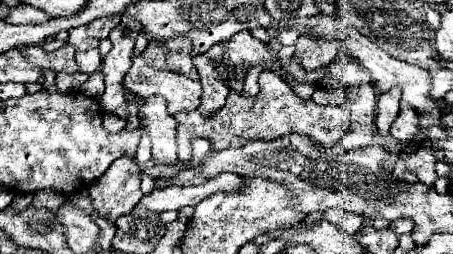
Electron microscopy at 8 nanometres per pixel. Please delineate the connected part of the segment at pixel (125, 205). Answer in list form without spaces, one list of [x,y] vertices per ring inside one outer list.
[[[127,156],[115,160],[115,164],[99,176],[97,184],[89,188],[89,194],[93,198],[93,208],[109,222],[129,214],[143,198],[137,162]]]

